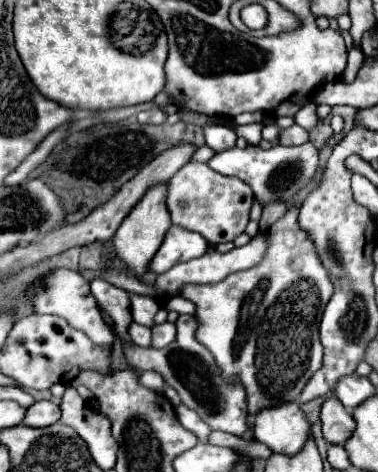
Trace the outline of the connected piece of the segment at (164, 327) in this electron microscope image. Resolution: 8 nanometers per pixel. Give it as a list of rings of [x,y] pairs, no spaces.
[[[162,323],[162,325],[154,325],[152,327],[152,347],[154,349],[162,349],[166,345],[170,345],[176,337],[176,327],[174,323]]]

